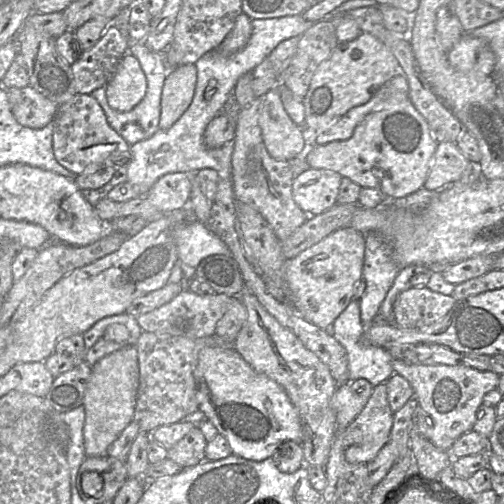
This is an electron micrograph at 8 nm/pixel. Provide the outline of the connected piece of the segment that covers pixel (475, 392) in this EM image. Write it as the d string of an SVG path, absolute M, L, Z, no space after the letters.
M393 360L392 367L411 384L419 411L432 418L434 430L429 441L443 451L448 451L459 437L473 429L484 395L496 389L499 383L497 373L464 365L416 365Z

